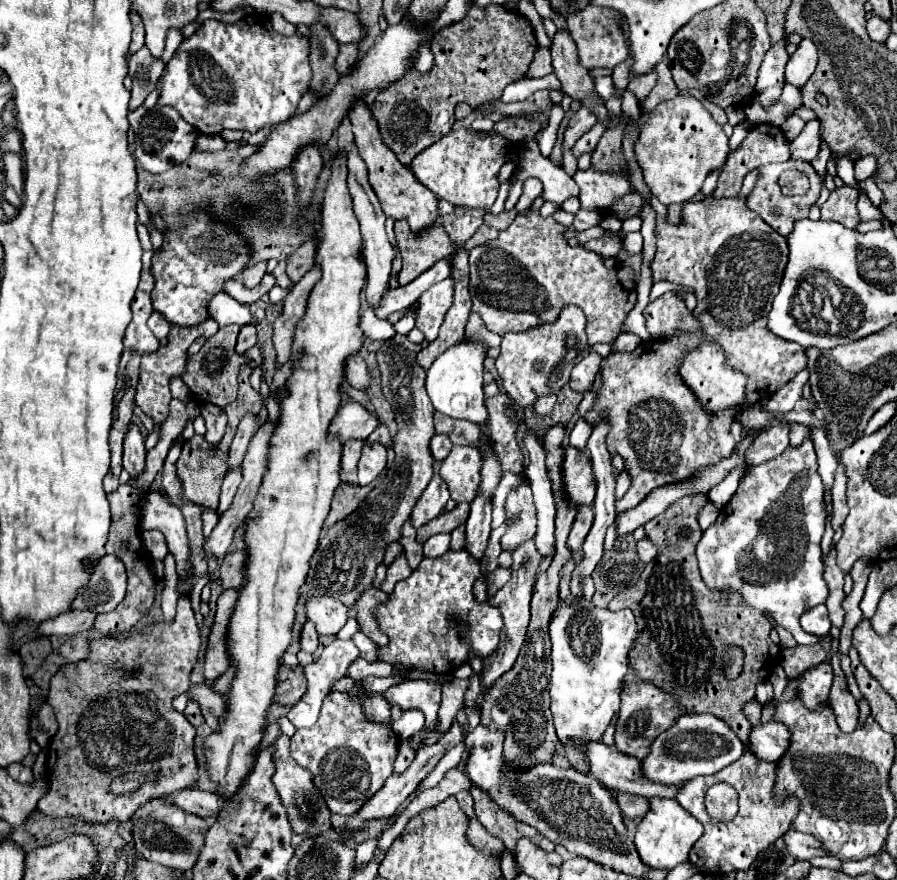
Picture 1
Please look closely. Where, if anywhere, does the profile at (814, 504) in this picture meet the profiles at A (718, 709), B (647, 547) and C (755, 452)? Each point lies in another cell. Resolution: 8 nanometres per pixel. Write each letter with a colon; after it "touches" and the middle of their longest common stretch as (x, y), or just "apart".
A: touches (716, 591)
B: apart
C: touches (769, 460)

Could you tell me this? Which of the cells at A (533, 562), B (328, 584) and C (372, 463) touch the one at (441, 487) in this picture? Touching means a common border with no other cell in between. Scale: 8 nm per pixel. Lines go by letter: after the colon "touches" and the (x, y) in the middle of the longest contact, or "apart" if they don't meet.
A: apart
B: touches (420, 495)
C: apart

